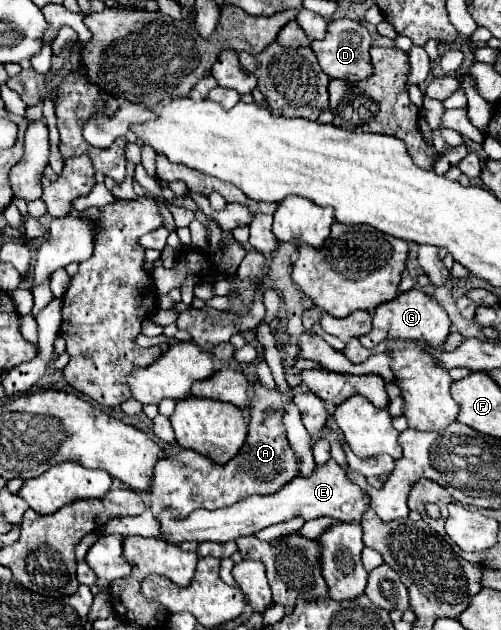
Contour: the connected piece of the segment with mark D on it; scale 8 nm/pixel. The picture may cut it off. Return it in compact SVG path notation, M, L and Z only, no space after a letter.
M335 19L327 27L327 37L321 41L311 41L311 49L321 65L321 69L331 77L331 79L343 79L351 83L359 83L367 79L373 73L371 57L369 57L369 47L371 47L371 35L369 31L353 19Z

